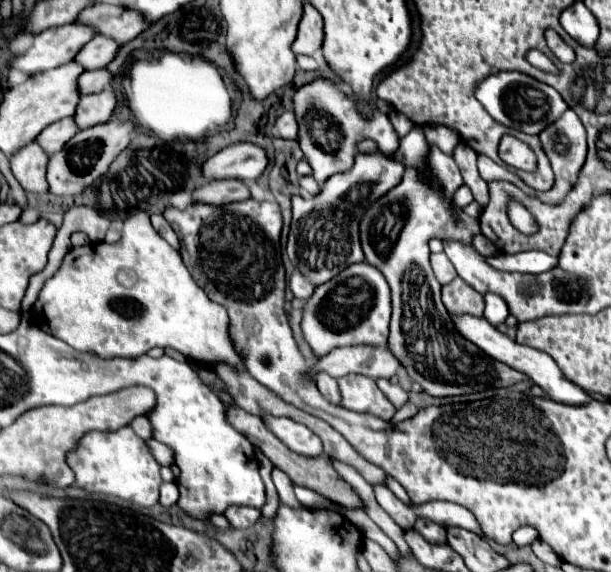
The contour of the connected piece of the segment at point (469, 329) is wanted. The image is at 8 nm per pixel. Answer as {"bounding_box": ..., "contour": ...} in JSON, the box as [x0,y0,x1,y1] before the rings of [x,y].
{"bounding_box":[451,315,591,405],"contour":[[[451,315],[453,323],[455,323],[455,329],[459,331],[459,335],[471,343],[475,343],[481,351],[485,351],[491,359],[495,361],[501,361],[509,367],[513,367],[515,371],[521,371],[525,373],[535,385],[543,387],[547,391],[547,395],[553,399],[553,401],[559,401],[559,403],[565,403],[565,405],[581,405],[581,403],[587,403],[591,401],[591,397],[575,383],[567,381],[563,371],[559,371],[559,365],[555,363],[555,359],[551,359],[551,355],[547,355],[545,351],[537,351],[533,347],[525,347],[525,345],[519,345],[517,341],[511,341],[507,335],[503,335],[501,331],[497,331],[491,323],[487,323],[485,317],[473,317],[473,315]]]}

